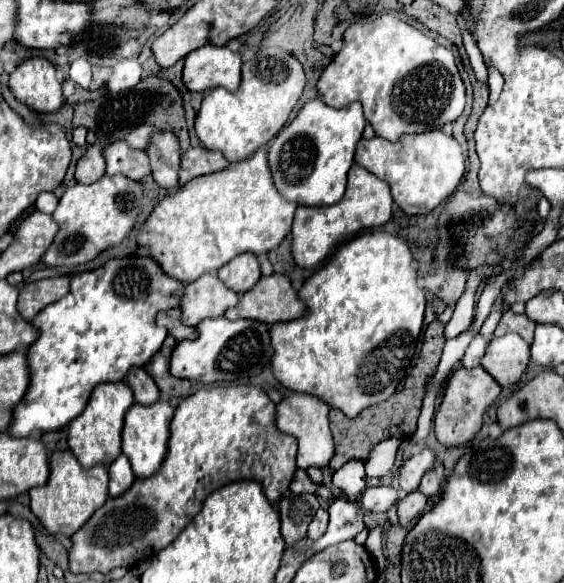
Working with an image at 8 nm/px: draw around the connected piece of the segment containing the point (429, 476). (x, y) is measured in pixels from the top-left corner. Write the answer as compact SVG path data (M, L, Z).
M438 461L436 463L436 467L432 469L432 471L428 471L426 473L426 479L422 479L422 483L420 483L420 489L418 491L422 491L426 497L436 497L438 493L440 493L440 481L442 481L442 463Z

